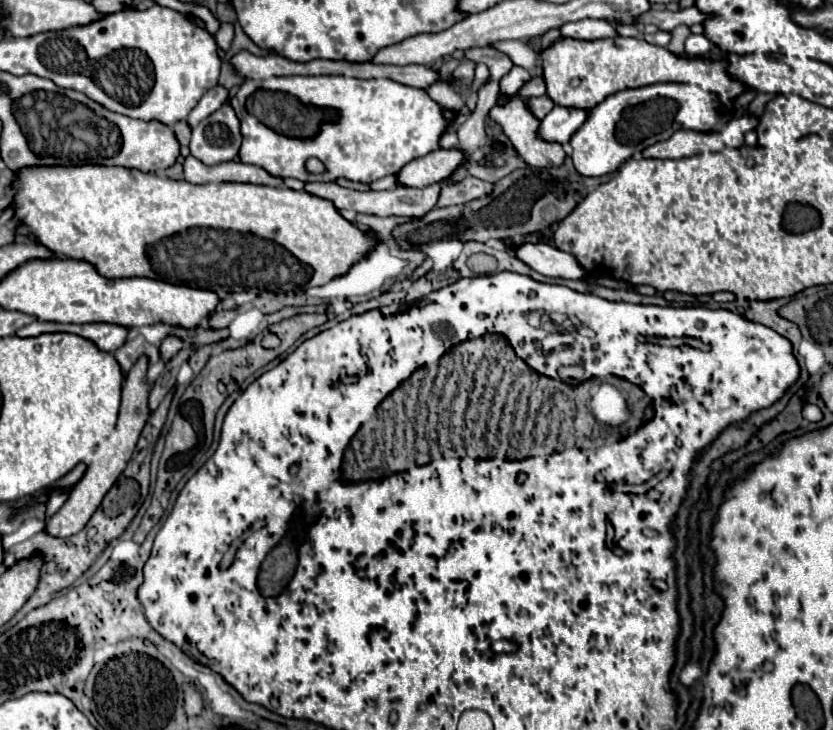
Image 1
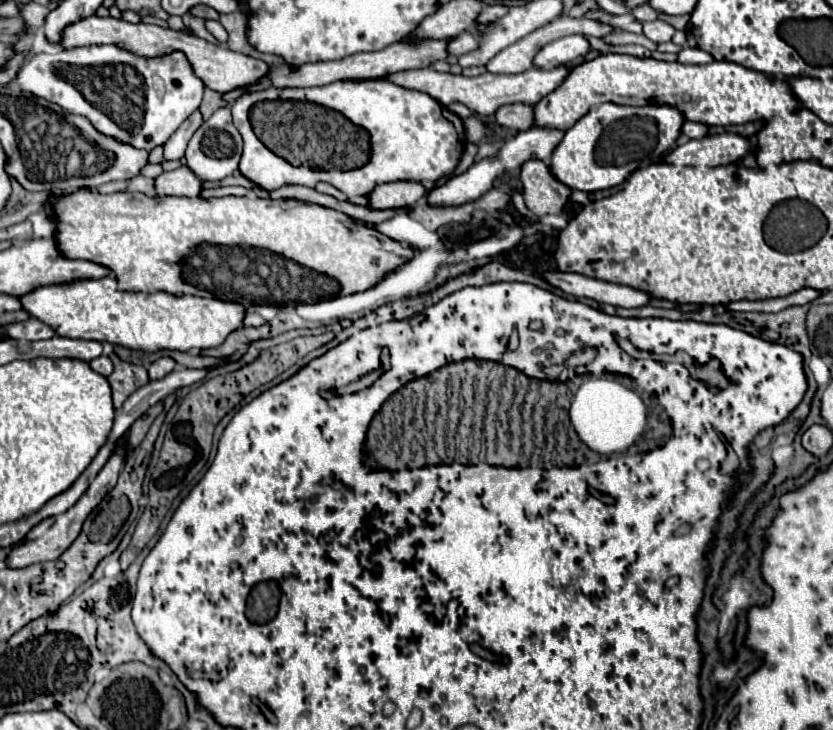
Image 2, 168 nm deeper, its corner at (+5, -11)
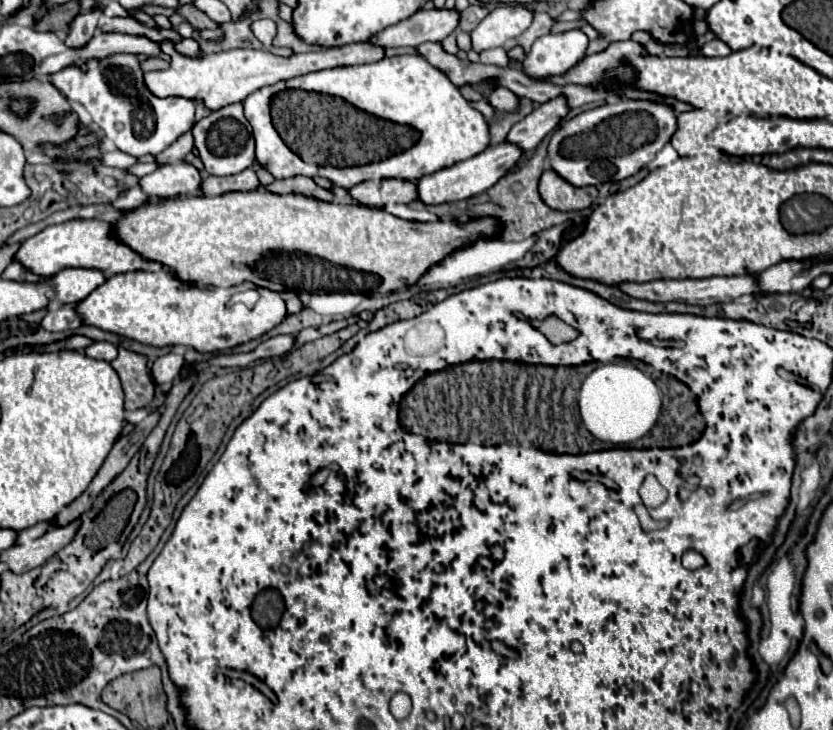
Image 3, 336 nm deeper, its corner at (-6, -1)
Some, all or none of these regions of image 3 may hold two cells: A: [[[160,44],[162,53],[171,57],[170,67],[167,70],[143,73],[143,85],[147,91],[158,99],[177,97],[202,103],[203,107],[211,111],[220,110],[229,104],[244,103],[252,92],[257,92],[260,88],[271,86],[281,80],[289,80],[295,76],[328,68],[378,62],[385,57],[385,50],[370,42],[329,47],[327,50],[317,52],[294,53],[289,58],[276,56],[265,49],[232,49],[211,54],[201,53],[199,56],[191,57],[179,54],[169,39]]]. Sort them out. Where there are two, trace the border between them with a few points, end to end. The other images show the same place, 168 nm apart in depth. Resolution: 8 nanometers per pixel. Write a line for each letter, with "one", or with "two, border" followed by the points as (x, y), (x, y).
A: one

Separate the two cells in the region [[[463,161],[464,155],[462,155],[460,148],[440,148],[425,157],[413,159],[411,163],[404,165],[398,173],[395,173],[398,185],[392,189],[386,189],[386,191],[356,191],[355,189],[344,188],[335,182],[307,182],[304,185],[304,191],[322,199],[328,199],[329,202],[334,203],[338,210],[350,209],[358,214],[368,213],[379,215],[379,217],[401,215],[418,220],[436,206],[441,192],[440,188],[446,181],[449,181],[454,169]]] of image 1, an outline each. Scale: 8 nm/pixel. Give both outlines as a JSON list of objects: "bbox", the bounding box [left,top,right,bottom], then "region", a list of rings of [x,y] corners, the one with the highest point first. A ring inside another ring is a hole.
[{"bbox":[395,148,464,188],"region":[[[460,148],[453,149],[438,149],[432,153],[429,153],[425,157],[419,159],[413,159],[411,163],[407,163],[395,173],[396,183],[398,185],[403,185],[411,188],[422,188],[428,187],[434,183],[439,183],[440,181],[449,181],[454,169],[461,165],[464,161],[464,155],[462,155]]]},{"bbox":[304,180,445,219],"region":[[[445,180],[439,183],[428,185],[428,187],[411,188],[403,185],[396,185],[392,189],[386,191],[371,191],[366,192],[356,191],[355,189],[347,189],[335,182],[307,182],[304,185],[304,191],[316,195],[322,199],[328,199],[329,202],[334,203],[338,209],[353,210],[355,213],[368,213],[370,215],[379,215],[379,217],[389,216],[406,216],[408,218],[420,219],[431,211],[438,201],[440,195],[440,188],[445,184]]]}]

